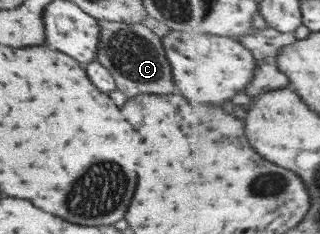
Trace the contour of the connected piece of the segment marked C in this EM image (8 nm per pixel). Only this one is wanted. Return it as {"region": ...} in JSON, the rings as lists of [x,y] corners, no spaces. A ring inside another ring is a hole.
{"region":[[[106,20],[98,22],[100,35],[96,60],[112,73],[118,89],[126,97],[134,97],[140,93],[162,95],[178,92],[173,81],[172,66],[159,36],[142,23],[127,24]]]}

